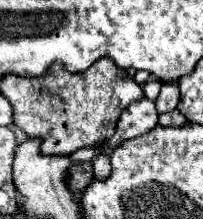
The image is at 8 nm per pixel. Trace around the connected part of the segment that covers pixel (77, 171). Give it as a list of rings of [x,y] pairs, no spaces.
[[[80,163],[80,165],[74,165],[68,173],[68,187],[74,191],[74,193],[80,193],[84,191],[90,181],[94,179],[94,169],[92,169],[92,163]]]

